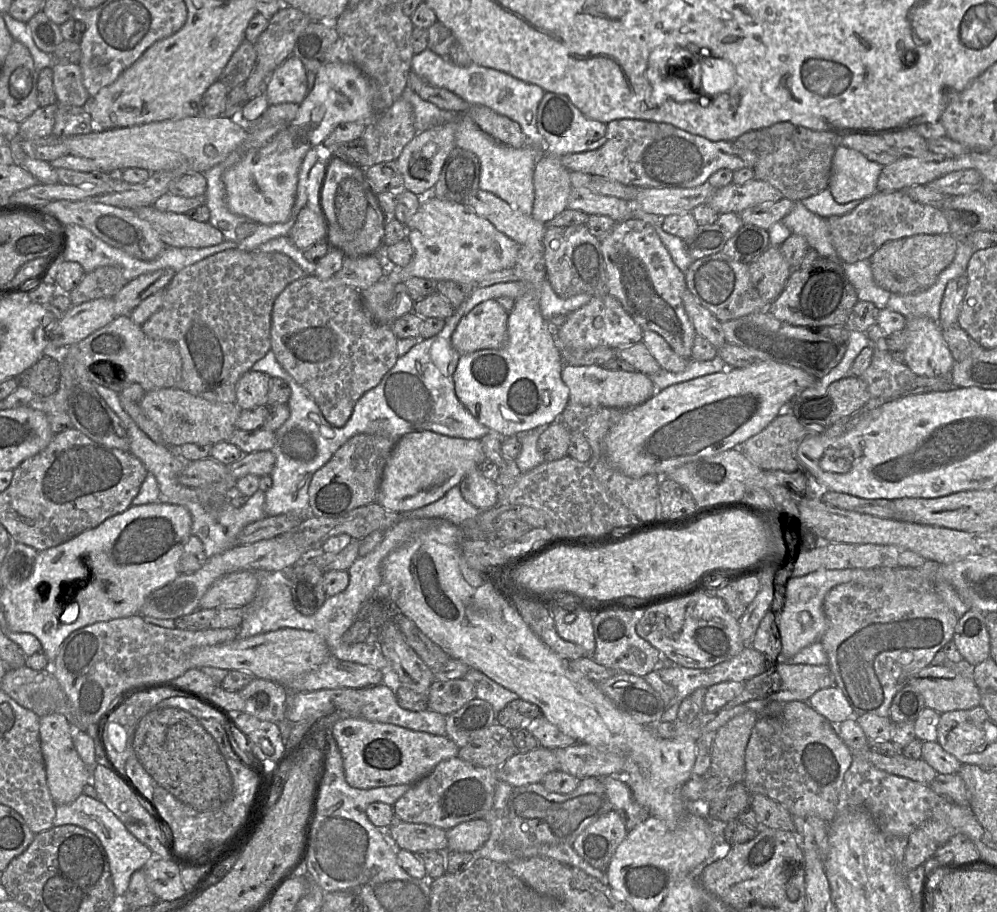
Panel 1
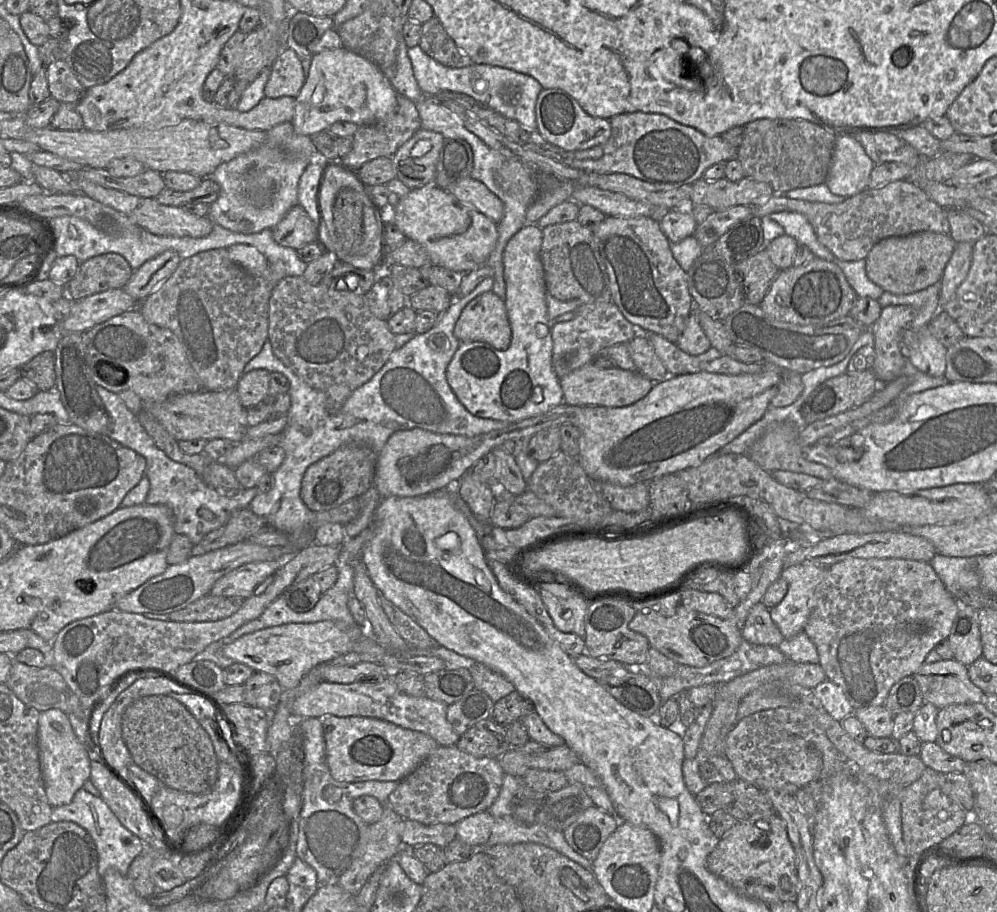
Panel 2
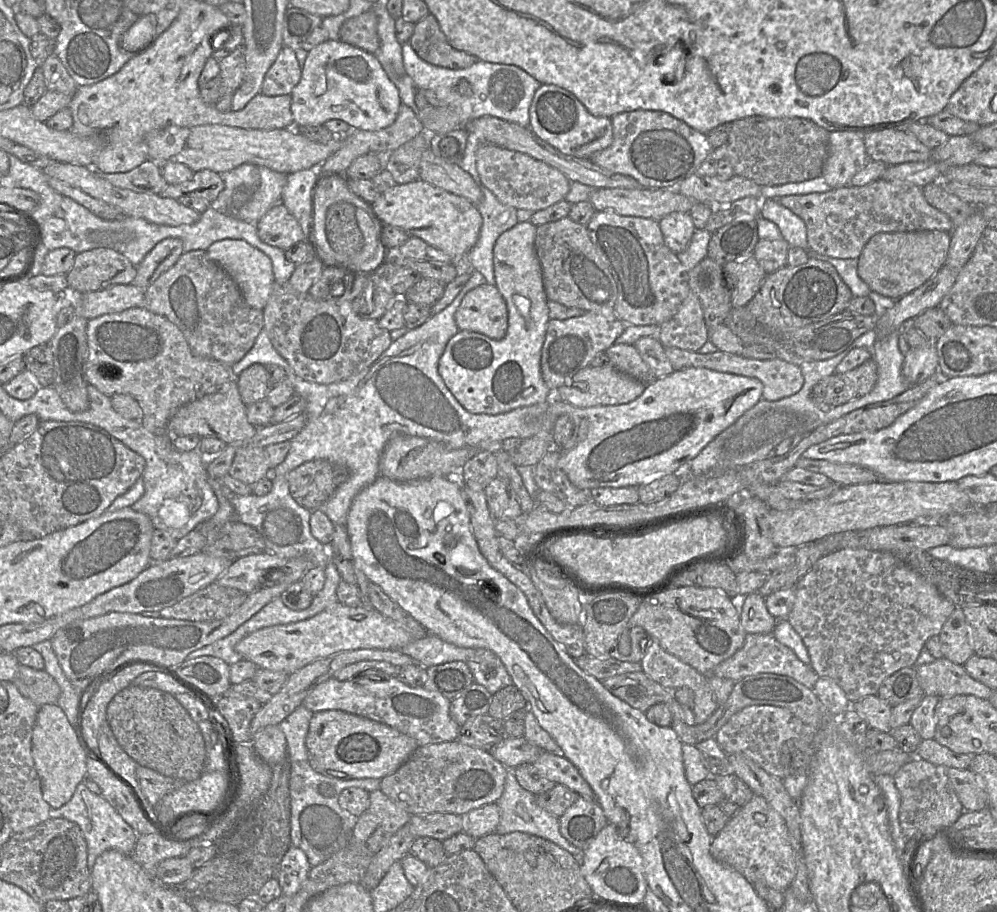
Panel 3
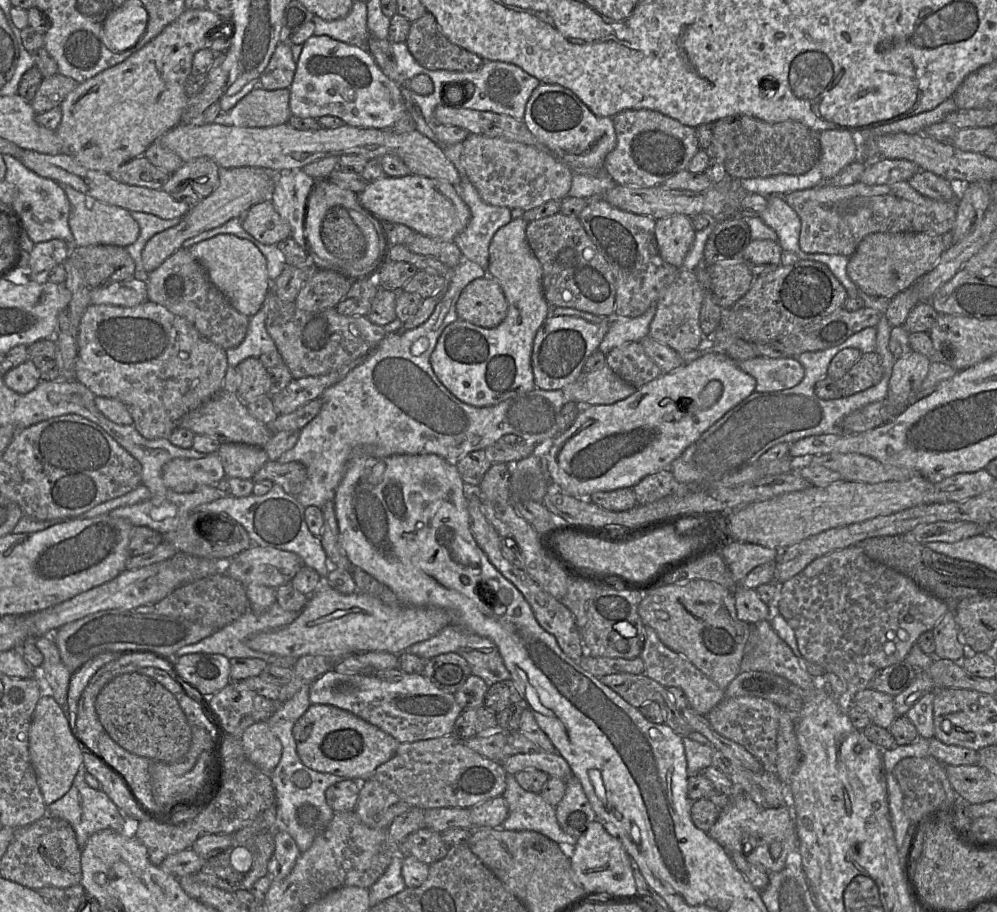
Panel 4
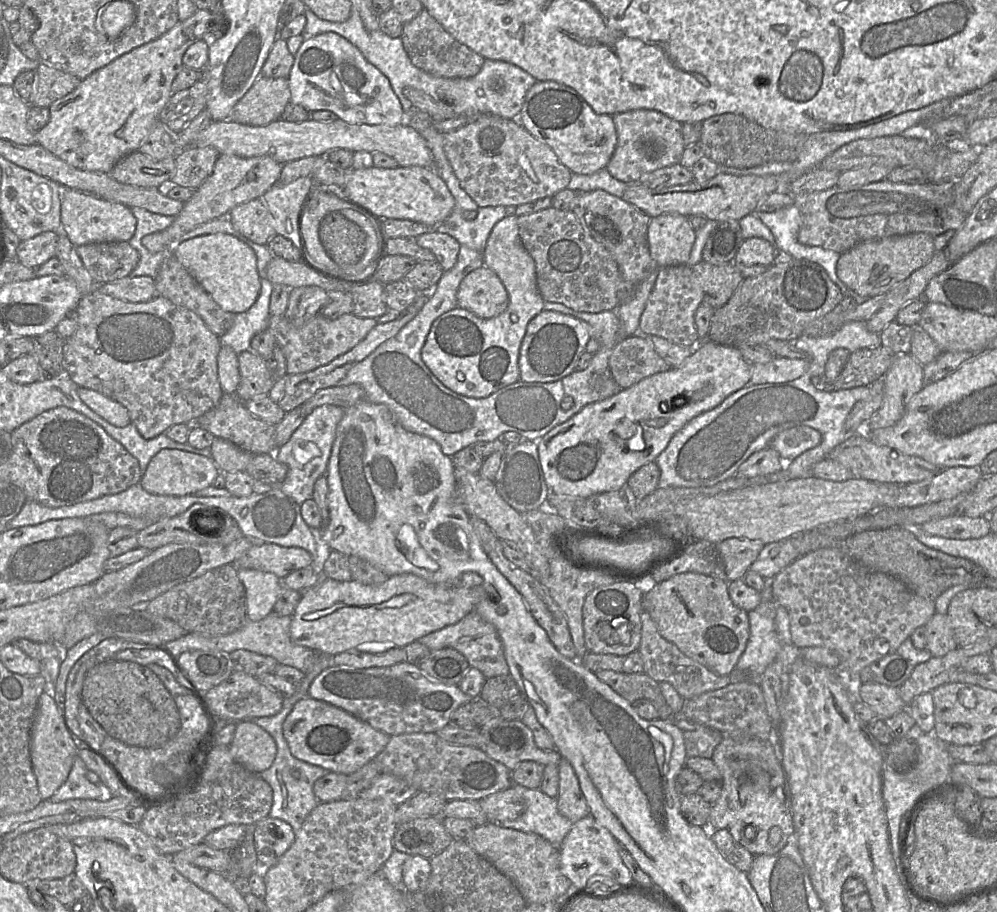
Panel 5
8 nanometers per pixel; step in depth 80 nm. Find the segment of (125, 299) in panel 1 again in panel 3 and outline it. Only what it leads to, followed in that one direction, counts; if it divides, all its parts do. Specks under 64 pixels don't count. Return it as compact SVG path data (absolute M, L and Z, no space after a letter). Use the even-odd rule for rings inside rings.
M166 238L160 241L137 266L137 274L131 284L146 291L155 280L178 261L182 253L181 239Z

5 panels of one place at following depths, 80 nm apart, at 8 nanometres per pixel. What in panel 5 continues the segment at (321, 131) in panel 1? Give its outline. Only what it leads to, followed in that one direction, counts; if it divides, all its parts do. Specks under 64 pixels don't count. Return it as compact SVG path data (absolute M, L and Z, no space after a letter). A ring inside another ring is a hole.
M326 32L307 38L294 56L287 78L293 104L309 112L328 110L349 124L404 124L405 112L388 78L345 38Z

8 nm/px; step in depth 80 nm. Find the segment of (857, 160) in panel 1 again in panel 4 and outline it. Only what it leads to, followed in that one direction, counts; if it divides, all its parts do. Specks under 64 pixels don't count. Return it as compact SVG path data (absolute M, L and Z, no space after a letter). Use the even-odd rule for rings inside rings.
M829 129L819 133L821 152L821 174L823 180L830 180L848 165L859 159L860 143L855 133L846 129Z

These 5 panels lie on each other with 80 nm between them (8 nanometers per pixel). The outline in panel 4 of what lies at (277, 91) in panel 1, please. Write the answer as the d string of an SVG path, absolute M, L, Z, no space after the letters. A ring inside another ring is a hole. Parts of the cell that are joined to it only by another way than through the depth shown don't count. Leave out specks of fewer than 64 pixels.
M280 42L262 73L258 86L266 90L290 88L296 67L291 46Z

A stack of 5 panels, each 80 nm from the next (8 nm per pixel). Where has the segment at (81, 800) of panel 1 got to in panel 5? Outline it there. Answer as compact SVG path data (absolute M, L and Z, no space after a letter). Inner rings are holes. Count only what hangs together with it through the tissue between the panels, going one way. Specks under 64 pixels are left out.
M79 755L74 758L73 765L66 781L49 798L52 802L69 799L95 799L105 801L112 797L107 786L102 782L95 785L86 778L87 768Z

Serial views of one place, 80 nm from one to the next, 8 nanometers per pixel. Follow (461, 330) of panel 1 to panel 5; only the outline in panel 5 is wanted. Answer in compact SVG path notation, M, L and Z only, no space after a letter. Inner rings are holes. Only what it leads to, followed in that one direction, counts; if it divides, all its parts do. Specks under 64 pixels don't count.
M483 265L468 273L460 282L457 304L479 318L489 319L507 309L509 296L499 277Z

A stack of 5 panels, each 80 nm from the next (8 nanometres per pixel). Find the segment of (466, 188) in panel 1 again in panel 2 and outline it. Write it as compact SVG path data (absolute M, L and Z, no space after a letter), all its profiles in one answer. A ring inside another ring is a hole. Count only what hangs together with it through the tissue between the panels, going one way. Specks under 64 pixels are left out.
M445 138L439 153L434 184L451 191L458 182L471 177L472 169L471 146L462 139Z

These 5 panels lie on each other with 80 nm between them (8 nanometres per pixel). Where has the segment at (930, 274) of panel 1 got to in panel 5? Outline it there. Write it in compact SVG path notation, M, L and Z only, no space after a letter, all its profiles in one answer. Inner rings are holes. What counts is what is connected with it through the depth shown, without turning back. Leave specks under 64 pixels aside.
M908 233L862 241L840 254L836 273L848 288L869 298L887 293L914 271L925 266L935 252L933 236L927 233Z

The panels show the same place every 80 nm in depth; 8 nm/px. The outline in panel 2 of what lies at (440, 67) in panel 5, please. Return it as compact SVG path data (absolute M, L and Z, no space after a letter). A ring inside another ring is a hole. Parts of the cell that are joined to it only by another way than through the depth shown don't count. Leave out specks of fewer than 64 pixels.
M437 17L422 24L419 46L428 56L445 66L462 68L473 64L470 57L447 34Z

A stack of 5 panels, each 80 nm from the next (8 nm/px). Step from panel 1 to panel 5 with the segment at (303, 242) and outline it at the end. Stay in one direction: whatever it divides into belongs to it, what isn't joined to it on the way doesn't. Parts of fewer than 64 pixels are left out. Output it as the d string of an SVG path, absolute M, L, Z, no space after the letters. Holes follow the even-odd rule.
M262 198L235 206L229 213L234 228L256 244L267 245L277 233L272 216Z

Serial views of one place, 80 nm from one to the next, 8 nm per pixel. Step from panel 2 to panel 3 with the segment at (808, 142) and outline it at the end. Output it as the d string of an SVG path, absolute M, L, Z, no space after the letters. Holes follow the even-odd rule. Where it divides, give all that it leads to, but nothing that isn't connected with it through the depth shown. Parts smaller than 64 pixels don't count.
M750 116L730 123L727 142L723 149L715 150L715 154L731 163L736 176L753 180L760 186L804 182L822 176L829 153L829 135L828 130L805 118Z

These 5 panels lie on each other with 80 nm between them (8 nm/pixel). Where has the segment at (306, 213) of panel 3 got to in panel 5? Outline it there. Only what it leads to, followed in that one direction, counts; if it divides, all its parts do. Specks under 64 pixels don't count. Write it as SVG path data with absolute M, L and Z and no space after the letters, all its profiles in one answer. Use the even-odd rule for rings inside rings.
M299 177L286 185L274 185L262 196L272 216L276 233L289 239L300 251L302 240L299 218L315 184L312 177Z

